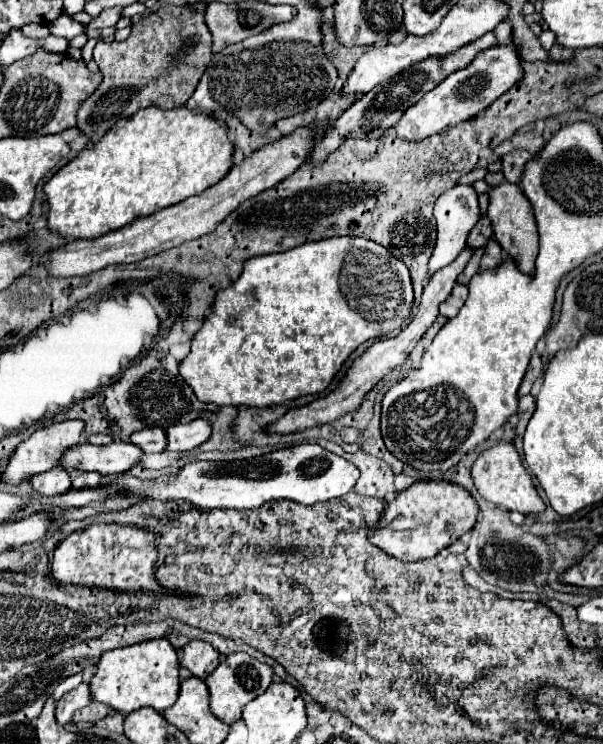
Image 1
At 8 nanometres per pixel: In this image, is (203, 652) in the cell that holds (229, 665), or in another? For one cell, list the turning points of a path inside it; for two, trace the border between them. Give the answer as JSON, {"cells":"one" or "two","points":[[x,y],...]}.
{"cells":"two","points":[[205,680],[210,674],[212,674],[212,672],[214,672],[215,667],[218,667],[221,655]]}

